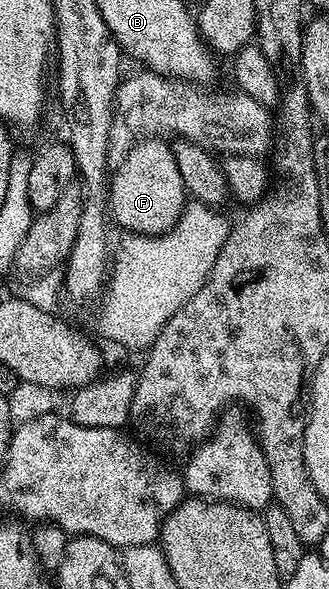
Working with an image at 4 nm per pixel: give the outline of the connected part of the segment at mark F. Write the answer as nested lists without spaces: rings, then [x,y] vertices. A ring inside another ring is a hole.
[[[163,138],[139,140],[125,162],[114,165],[109,176],[109,216],[127,234],[160,236],[181,218],[183,208],[189,203],[187,187],[177,170],[177,158],[171,144]]]

